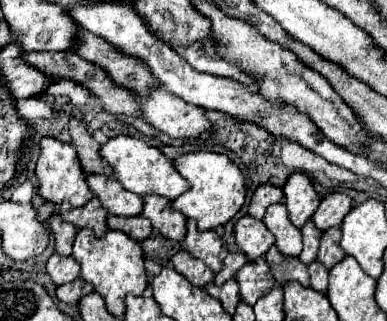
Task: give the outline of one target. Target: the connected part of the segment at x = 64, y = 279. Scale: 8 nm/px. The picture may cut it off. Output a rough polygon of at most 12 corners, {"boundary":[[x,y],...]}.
{"boundary":[[52,253],[46,273],[56,285],[80,275],[74,257]]}

